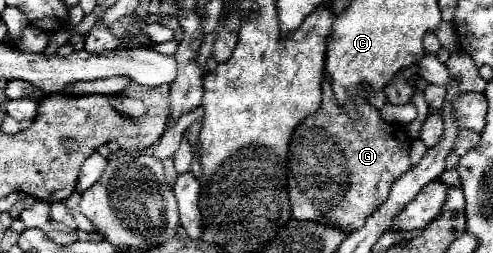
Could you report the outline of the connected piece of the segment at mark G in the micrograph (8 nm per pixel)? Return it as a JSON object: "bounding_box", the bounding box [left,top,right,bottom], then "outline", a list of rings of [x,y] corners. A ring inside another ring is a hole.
{"bounding_box":[287,72,411,230],"outline":[[[327,72],[323,74],[321,90],[323,102],[319,110],[295,128],[289,142],[289,158],[295,160],[295,172],[291,172],[287,180],[291,216],[357,230],[365,224],[365,218],[387,200],[391,184],[411,168],[411,138],[403,126],[385,122],[367,100],[355,98],[359,116],[351,118],[345,108],[337,104]]]}

